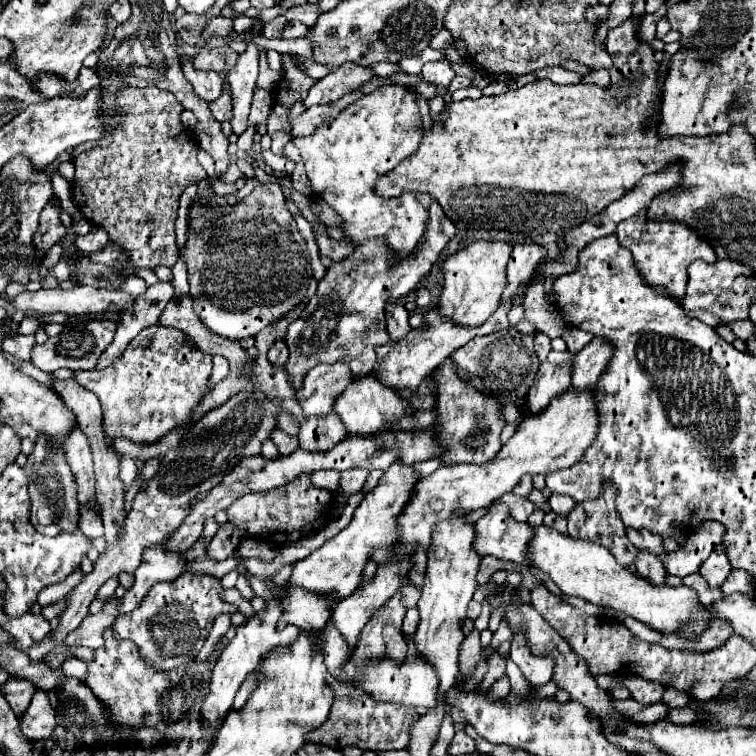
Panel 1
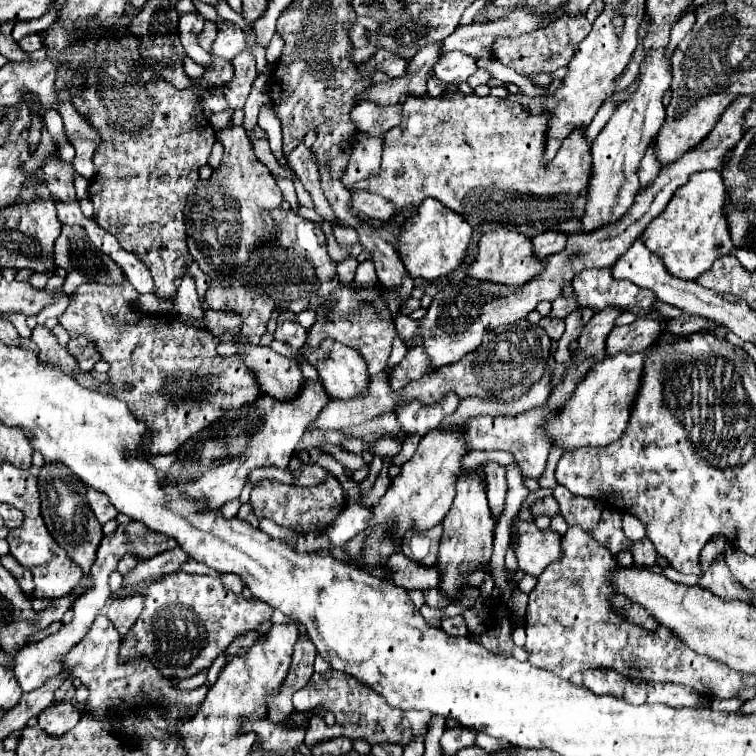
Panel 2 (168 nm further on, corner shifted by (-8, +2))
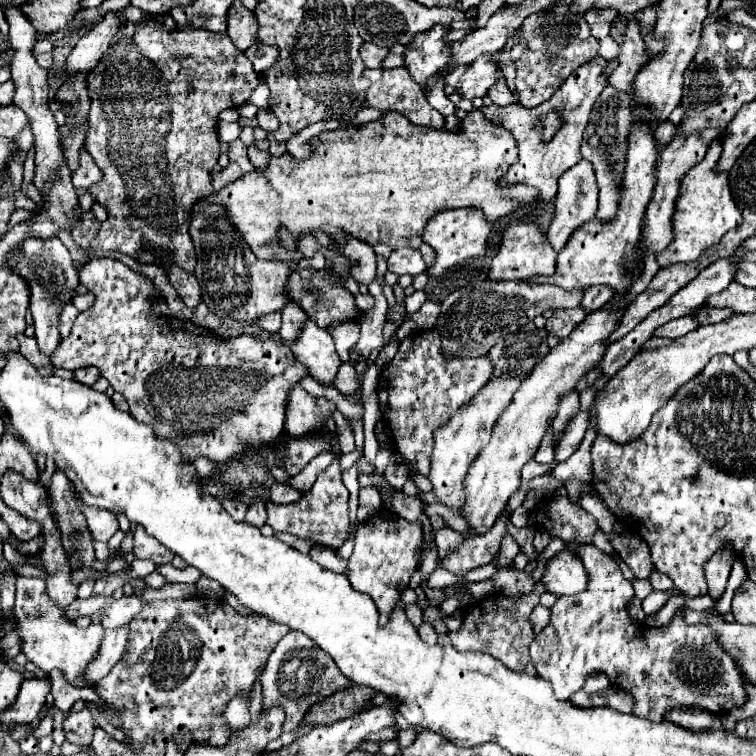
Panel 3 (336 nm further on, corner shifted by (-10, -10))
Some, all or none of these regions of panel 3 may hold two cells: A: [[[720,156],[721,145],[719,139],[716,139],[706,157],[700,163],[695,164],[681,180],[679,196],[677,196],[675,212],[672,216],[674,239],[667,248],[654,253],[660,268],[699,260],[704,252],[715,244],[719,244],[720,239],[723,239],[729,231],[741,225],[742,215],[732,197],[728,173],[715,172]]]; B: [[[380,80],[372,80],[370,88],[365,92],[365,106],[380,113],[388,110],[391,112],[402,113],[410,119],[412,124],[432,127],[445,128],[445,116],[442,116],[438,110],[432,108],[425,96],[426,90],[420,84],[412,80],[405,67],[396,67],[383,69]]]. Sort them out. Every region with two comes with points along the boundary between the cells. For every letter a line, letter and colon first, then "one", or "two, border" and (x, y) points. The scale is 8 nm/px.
A: one
B: one

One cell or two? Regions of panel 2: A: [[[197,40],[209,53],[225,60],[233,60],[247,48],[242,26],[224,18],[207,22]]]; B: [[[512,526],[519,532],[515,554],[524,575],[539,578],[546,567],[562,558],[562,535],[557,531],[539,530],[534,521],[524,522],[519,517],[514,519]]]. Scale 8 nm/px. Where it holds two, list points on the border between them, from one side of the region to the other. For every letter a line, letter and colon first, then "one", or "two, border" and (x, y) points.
A: two, border (213, 21), (216, 35), (210, 48), (211, 52)
B: one

